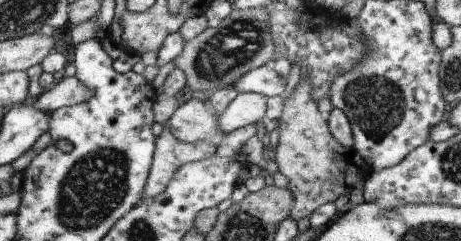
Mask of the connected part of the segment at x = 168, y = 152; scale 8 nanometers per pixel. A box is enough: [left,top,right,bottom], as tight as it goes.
[143,119,216,199]

